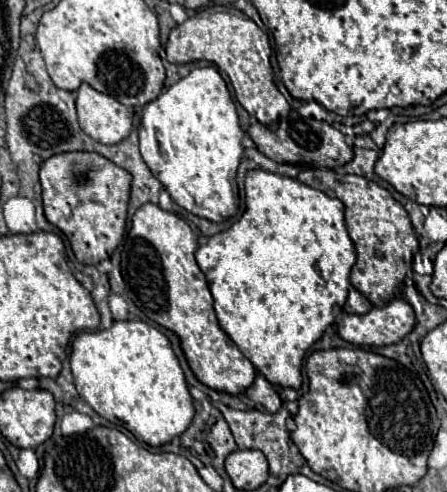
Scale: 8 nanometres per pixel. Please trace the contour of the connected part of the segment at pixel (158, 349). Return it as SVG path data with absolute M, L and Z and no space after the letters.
M140 320L114 322L114 326L108 330L78 334L72 344L70 364L72 364L74 386L78 394L102 418L110 420L112 424L124 426L128 432L132 432L138 440L146 442L148 446L162 446L172 438L180 436L194 418L194 400L188 392L184 372L170 346L170 340L154 326L148 326L146 322Z

